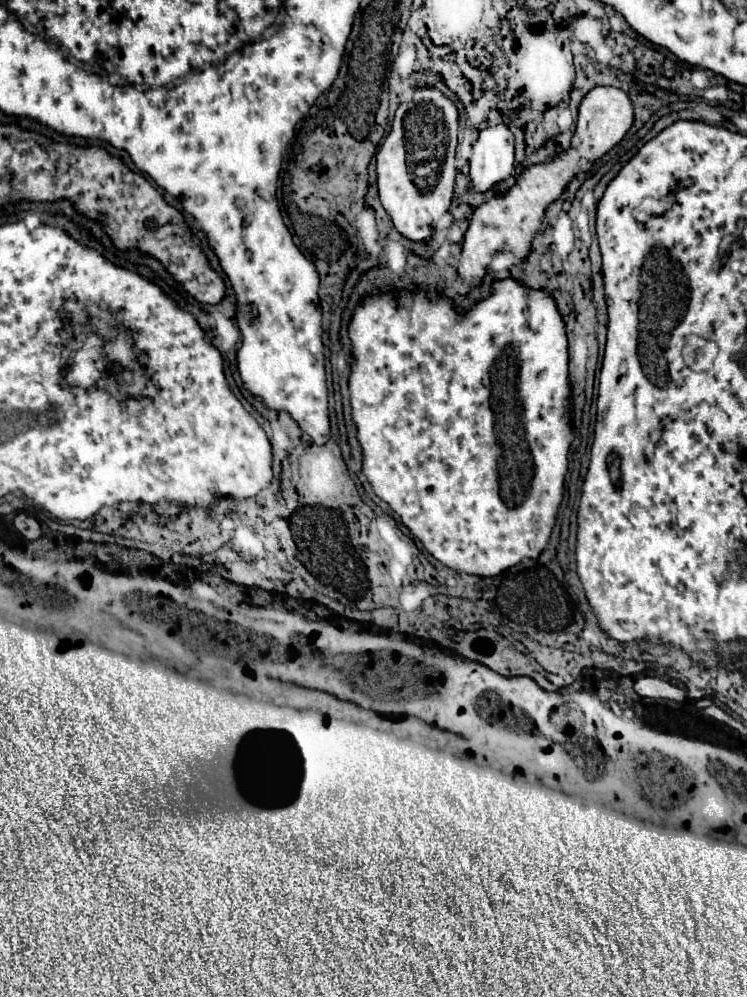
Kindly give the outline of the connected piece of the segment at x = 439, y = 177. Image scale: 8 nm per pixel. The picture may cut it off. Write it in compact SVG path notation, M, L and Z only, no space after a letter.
M420 86L404 100L392 120L392 132L376 154L380 202L396 230L410 240L428 240L438 218L448 212L456 178L458 110L438 88Z

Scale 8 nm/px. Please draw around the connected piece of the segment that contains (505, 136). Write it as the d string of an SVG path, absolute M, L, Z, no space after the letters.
M488 126L480 132L470 156L470 178L476 192L510 178L514 172L514 134L510 126Z

